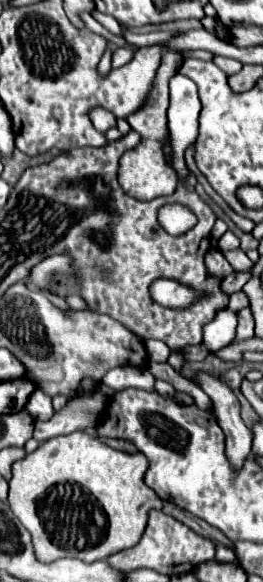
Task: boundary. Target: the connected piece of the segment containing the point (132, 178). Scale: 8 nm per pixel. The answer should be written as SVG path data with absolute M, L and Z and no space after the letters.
M164 51L162 53L162 63L156 71L152 89L146 97L146 103L128 117L128 123L134 131L142 133L142 145L138 145L136 149L128 151L122 161L120 161L120 171L118 171L118 181L124 189L126 195L140 199L140 201L152 201L160 195L168 195L174 193L176 185L178 185L178 175L174 173L174 169L170 169L170 165L164 161L164 147L168 137L167 128L167 109L169 107L169 81L178 73L180 63L184 61L180 51Z

